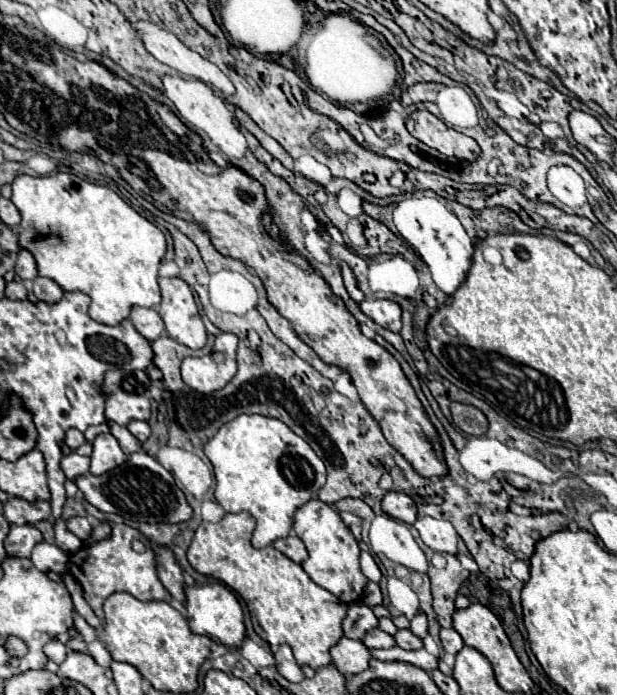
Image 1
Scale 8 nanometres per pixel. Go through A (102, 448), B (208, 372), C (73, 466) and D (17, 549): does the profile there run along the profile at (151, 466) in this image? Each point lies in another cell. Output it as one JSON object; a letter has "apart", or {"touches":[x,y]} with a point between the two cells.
{"A":{"touches":[108,471]},"B":"apart","C":{"touches":[80,474]},"D":"apart"}

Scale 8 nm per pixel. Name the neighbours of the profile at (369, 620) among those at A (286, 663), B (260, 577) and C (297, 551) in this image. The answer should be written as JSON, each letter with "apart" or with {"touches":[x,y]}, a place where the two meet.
{"A":"apart","B":{"touches":[342,621]},"C":"apart"}

